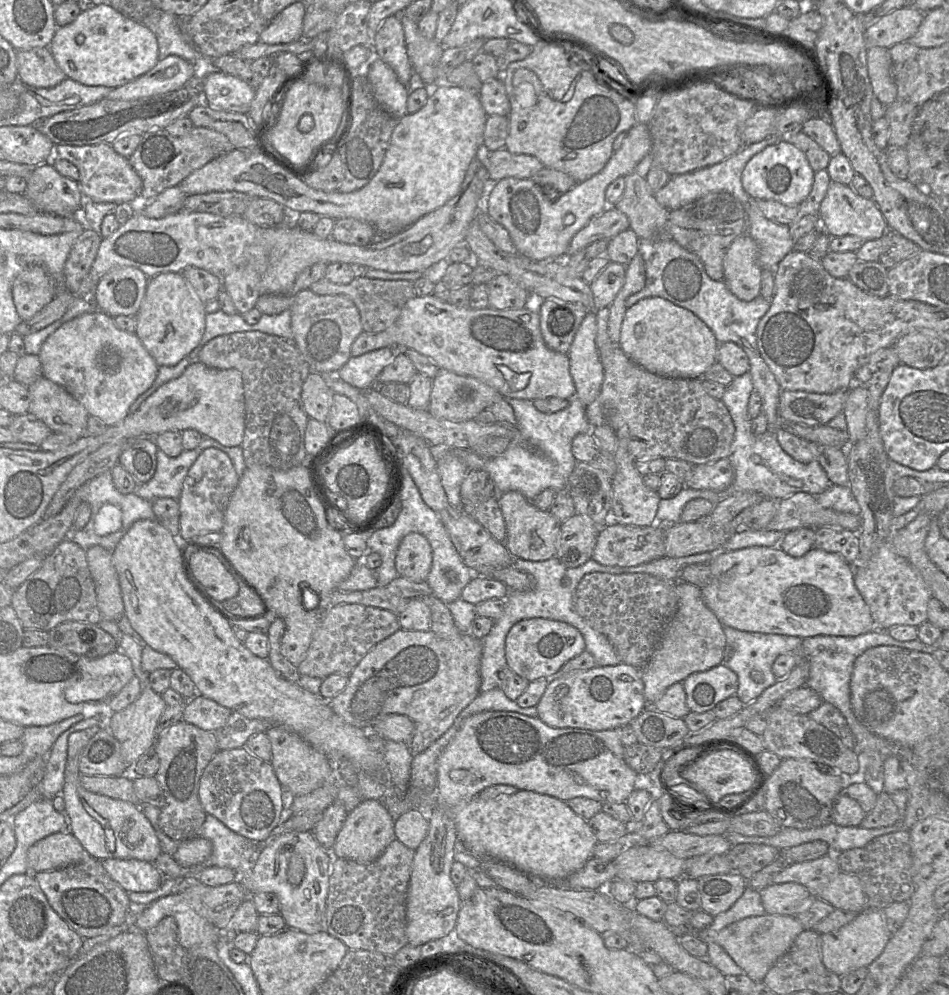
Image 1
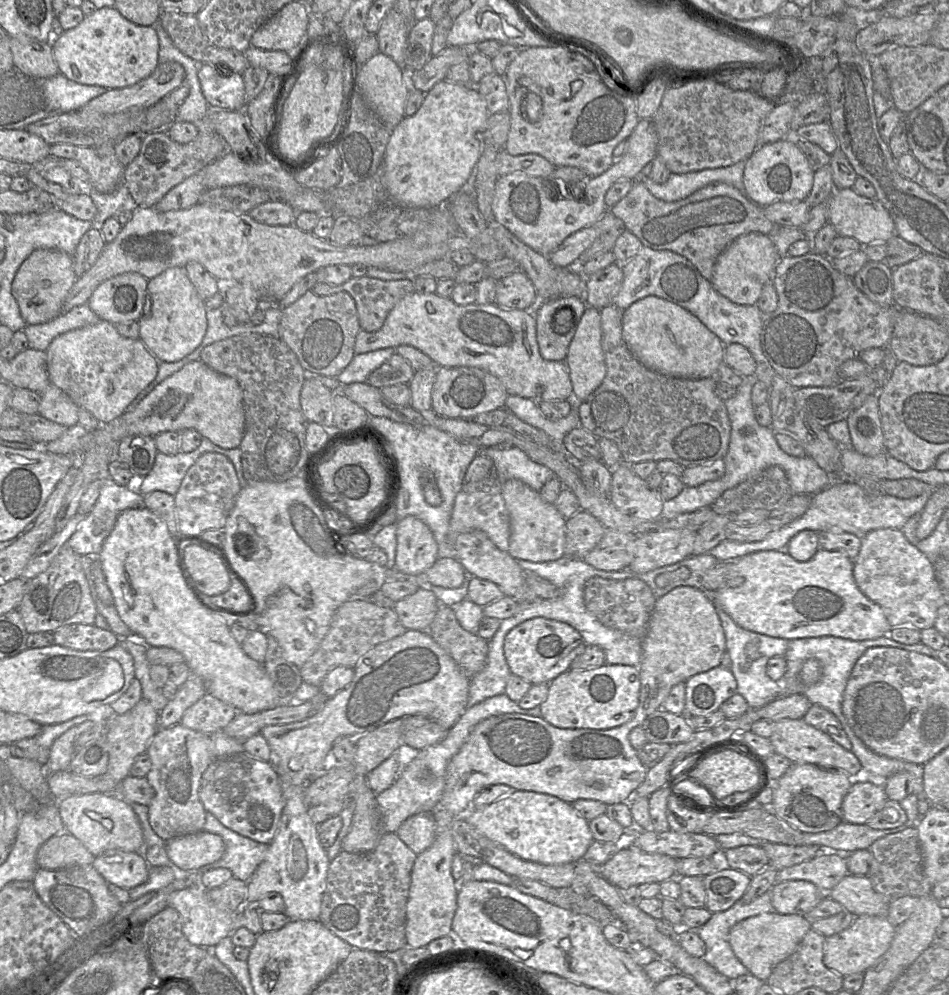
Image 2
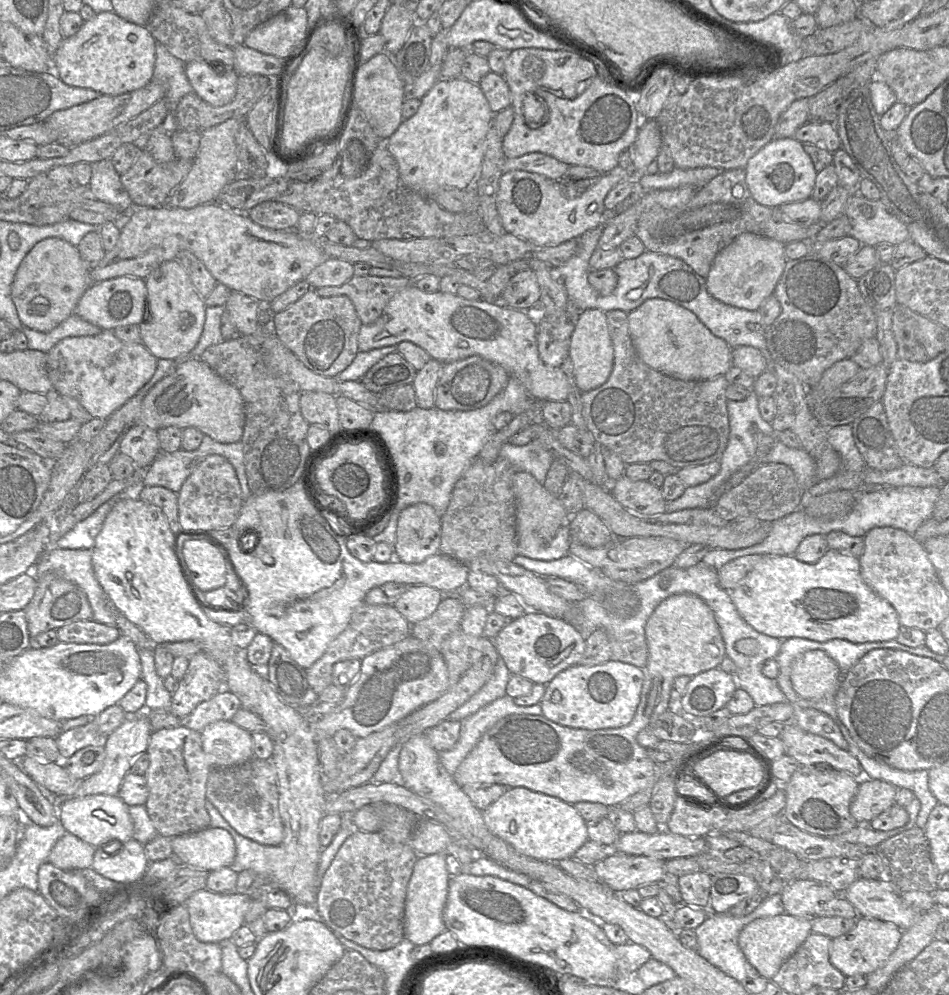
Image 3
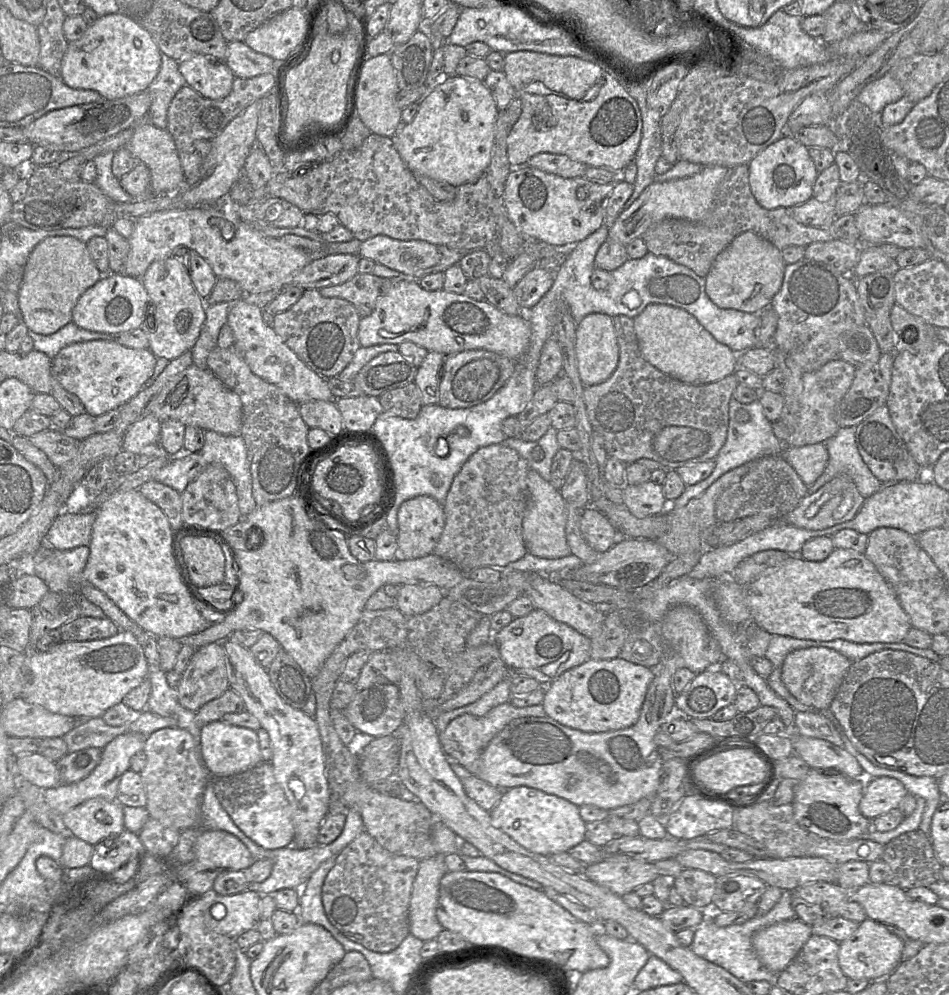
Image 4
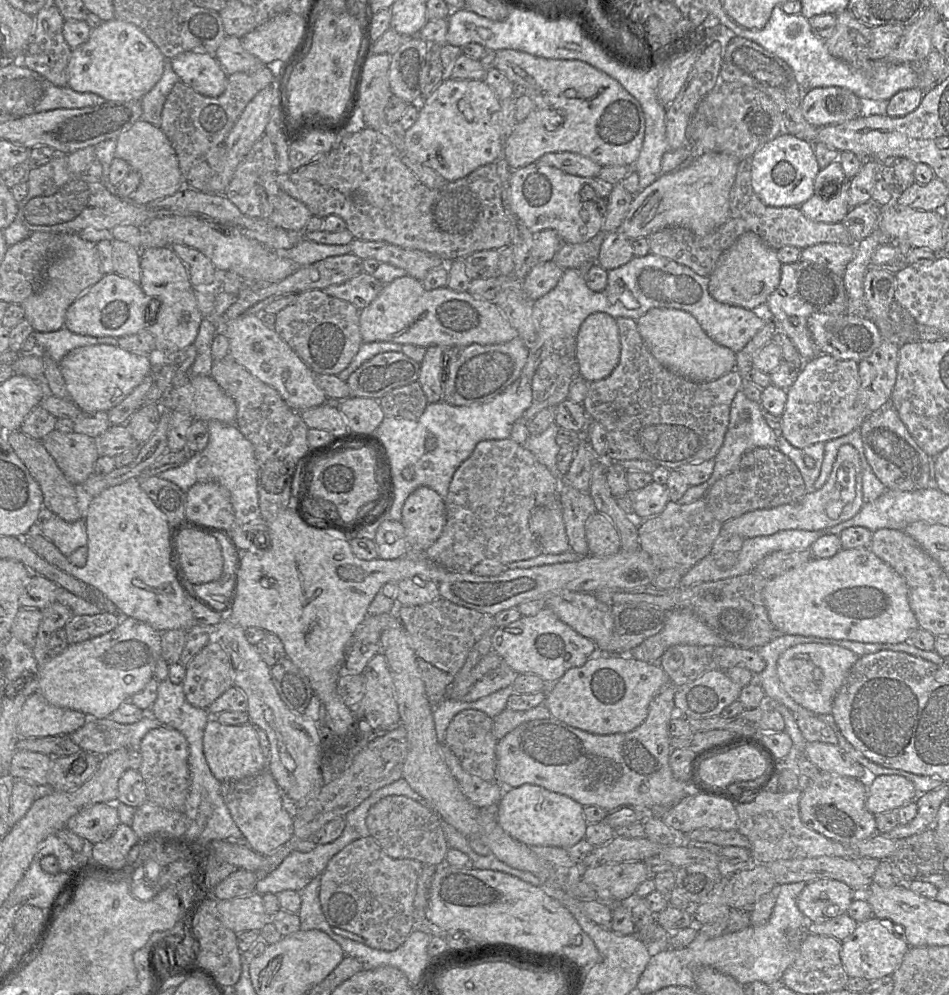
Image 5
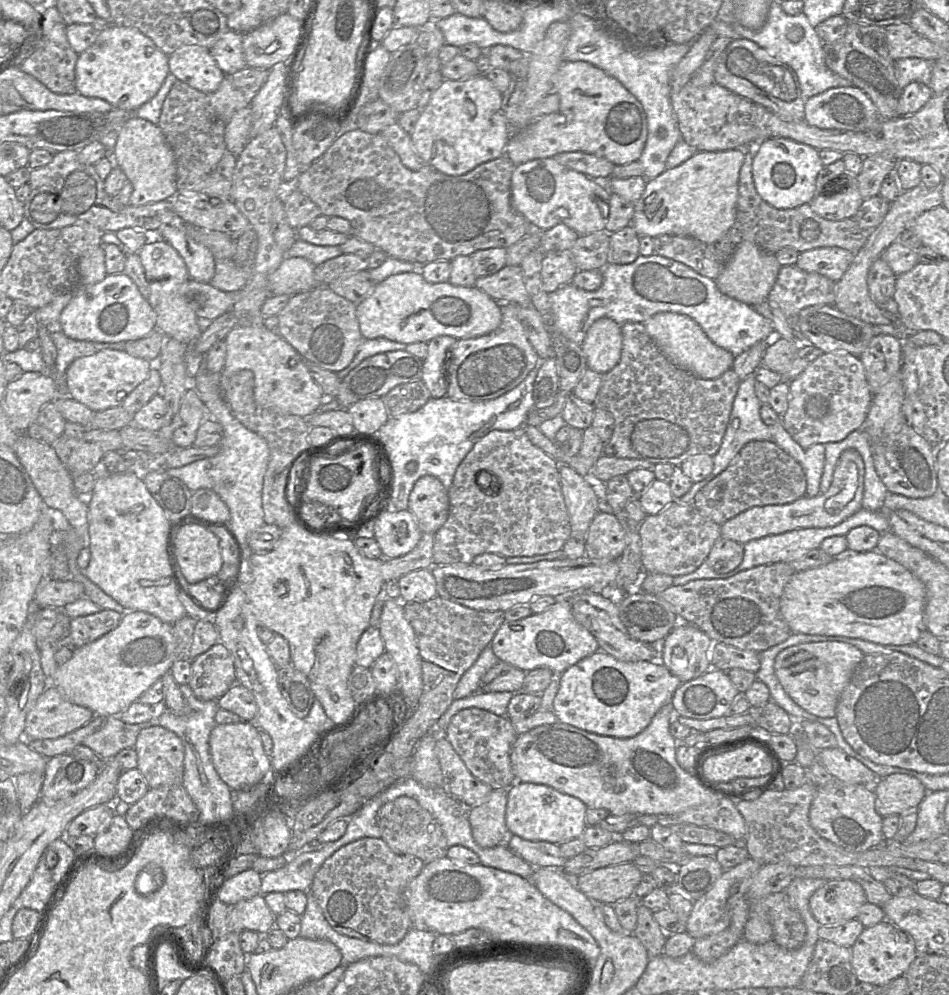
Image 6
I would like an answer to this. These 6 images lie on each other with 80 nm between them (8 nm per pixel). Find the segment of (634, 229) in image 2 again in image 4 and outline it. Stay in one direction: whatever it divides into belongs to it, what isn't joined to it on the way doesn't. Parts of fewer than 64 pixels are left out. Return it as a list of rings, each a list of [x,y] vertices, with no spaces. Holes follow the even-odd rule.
[[[748,164],[727,168],[728,171],[716,190],[712,207],[702,220],[664,218],[653,223],[641,235],[650,253],[665,256],[690,268],[698,276],[706,277],[717,255],[745,231],[757,233],[779,250],[792,245],[806,247],[813,242],[833,239],[826,227],[807,226],[797,222],[792,216],[791,208],[763,208],[751,192]]]

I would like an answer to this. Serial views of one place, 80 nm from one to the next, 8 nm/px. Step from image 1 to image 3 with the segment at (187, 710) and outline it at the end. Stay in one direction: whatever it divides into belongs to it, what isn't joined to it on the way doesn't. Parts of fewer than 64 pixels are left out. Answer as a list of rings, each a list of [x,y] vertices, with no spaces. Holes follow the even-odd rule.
[[[226,688],[207,701],[201,702],[187,716],[181,718],[181,726],[201,732],[207,725],[217,721],[231,721],[242,708],[236,695]]]

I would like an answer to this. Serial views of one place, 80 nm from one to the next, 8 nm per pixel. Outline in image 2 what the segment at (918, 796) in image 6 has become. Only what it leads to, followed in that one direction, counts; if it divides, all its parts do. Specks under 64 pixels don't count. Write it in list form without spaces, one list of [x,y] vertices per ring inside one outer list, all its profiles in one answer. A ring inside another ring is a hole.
[[[871,782],[853,784],[842,801],[843,822],[866,824],[887,799],[884,787]]]

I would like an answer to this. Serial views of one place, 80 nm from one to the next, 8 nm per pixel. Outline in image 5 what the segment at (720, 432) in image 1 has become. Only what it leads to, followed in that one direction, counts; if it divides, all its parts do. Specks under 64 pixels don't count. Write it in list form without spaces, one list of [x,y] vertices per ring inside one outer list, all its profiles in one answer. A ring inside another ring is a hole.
[[[617,318],[621,344],[617,367],[605,379],[590,382],[582,403],[589,420],[600,423],[607,433],[606,461],[650,461],[675,470],[682,465],[714,459],[723,444],[733,398],[742,388],[743,375],[736,369],[713,381],[688,380],[663,366],[647,349],[631,318]]]

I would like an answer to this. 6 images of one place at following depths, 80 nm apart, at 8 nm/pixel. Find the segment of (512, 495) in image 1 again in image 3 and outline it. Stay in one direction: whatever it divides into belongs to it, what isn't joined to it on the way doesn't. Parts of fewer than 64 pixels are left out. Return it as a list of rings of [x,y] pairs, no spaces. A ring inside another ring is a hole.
[[[517,471],[513,477],[516,498],[517,554],[531,559],[550,561],[569,554],[571,516],[558,496],[549,493],[530,473]]]

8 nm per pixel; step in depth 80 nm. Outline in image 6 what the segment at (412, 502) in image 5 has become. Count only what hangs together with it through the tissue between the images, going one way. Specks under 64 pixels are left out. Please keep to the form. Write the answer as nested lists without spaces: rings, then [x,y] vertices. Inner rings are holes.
[[[423,476],[416,481],[410,493],[408,510],[422,533],[435,534],[448,518],[448,491],[438,478]]]

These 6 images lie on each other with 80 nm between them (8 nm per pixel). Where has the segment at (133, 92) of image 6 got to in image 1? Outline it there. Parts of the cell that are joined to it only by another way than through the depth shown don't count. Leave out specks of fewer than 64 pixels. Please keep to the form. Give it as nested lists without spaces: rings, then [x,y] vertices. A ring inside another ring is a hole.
[[[108,4],[81,11],[70,24],[57,27],[49,50],[64,74],[87,86],[117,88],[151,70],[159,61],[155,34]]]

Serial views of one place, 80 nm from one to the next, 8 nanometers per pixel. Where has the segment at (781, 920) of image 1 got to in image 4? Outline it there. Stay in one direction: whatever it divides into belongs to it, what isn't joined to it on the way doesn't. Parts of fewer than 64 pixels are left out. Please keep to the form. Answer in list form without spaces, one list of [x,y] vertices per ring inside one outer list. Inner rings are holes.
[[[795,919],[757,931],[753,935],[752,945],[763,966],[773,973],[780,973],[811,936],[811,926]]]

